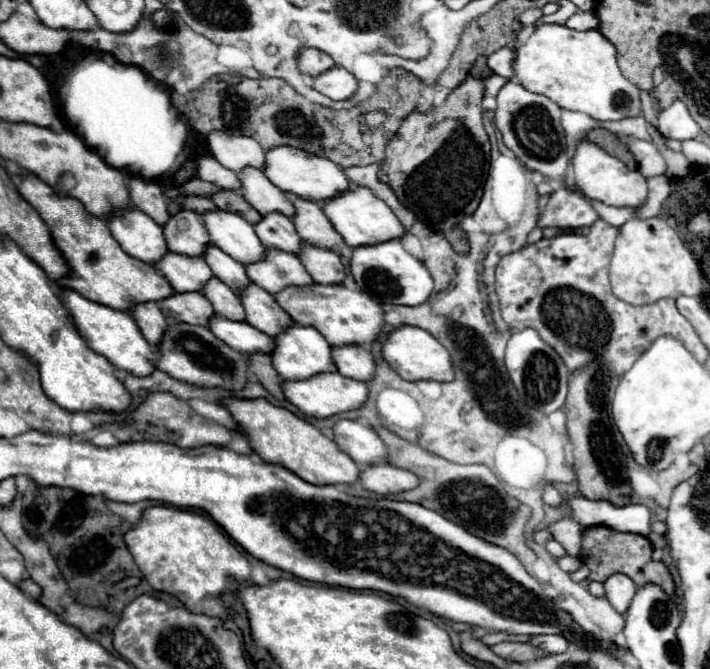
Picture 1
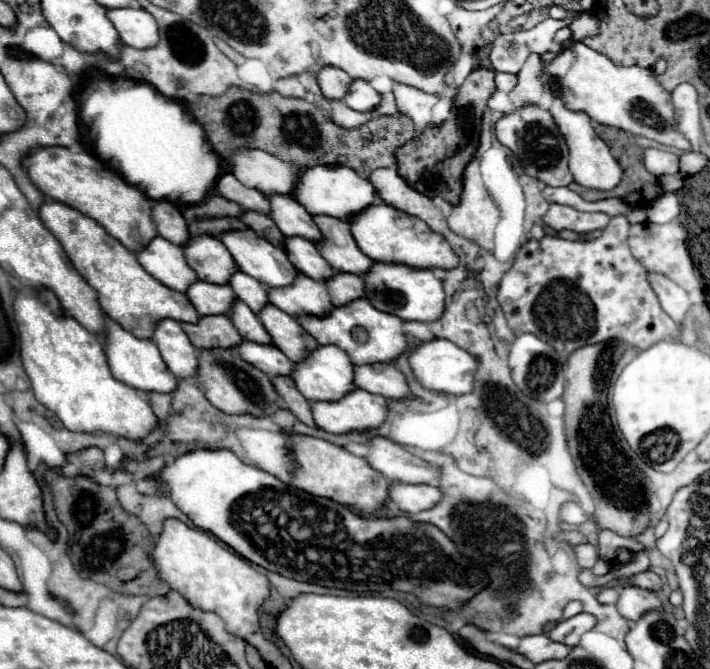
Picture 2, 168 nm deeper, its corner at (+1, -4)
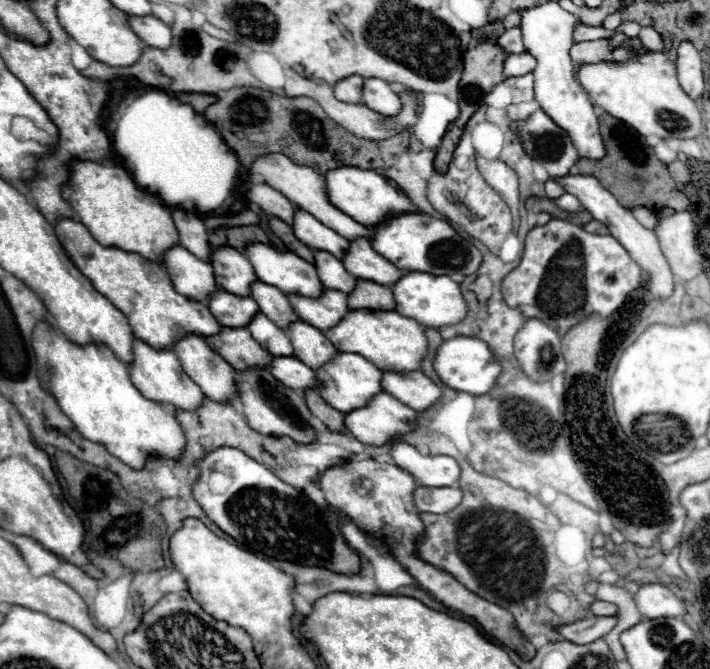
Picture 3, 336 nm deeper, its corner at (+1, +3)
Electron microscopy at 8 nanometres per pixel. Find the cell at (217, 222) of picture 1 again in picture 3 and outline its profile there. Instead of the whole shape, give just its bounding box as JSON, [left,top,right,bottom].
[245,244,323,296]

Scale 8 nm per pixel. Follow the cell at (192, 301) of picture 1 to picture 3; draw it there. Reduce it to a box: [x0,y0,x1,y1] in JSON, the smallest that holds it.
[205,328,271,372]

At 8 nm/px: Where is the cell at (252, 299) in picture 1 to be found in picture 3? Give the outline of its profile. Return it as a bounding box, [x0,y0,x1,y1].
[287,322,337,370]

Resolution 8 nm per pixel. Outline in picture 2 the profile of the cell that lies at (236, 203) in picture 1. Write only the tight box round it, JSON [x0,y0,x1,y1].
[239,211,285,245]

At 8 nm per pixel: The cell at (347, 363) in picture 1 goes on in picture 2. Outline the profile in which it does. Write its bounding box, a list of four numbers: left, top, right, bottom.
[353,363,409,399]

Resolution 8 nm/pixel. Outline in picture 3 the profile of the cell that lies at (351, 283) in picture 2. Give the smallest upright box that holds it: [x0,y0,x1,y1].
[349,280,395,310]

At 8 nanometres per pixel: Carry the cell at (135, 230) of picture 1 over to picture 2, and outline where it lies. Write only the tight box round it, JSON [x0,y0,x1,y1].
[137,235,197,291]

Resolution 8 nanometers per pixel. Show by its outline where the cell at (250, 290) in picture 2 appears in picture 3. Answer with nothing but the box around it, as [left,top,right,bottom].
[251,280,301,330]

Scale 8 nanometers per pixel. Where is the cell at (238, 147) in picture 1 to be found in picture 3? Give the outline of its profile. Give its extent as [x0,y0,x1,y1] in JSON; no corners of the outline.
[251,154,373,240]

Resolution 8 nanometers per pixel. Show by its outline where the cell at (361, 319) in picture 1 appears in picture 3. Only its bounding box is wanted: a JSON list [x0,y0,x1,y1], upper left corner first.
[325,310,427,372]

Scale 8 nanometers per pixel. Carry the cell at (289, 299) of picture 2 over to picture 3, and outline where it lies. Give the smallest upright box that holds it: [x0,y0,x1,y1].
[289,290,347,332]

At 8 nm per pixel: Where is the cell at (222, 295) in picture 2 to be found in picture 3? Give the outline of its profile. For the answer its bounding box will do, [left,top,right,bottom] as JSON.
[209,290,259,328]

